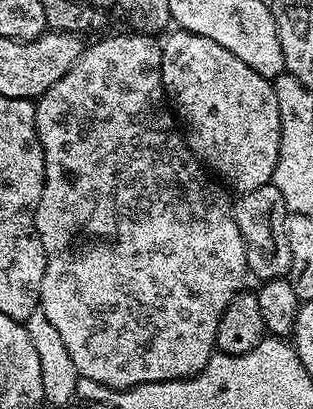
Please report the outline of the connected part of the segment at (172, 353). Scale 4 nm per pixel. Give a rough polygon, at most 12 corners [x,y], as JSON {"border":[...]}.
{"border":[[161,42],[35,102],[39,312],[113,391],[193,377],[249,276]]}

